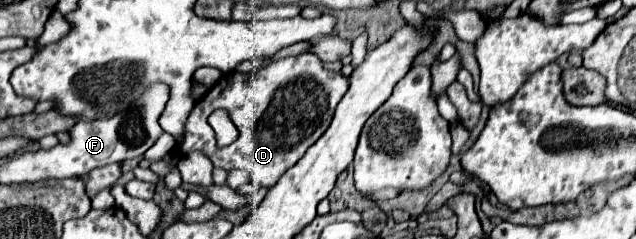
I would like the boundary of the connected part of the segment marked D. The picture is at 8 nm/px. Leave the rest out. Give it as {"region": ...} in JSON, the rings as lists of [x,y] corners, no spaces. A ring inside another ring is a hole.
{"region":[[[315,54],[279,58],[255,74],[223,74],[189,114],[183,142],[177,152],[179,156],[195,150],[203,152],[215,168],[245,170],[253,184],[271,188],[291,166],[295,166],[295,162],[299,162],[307,148],[323,136],[331,124],[335,106],[347,88],[347,78],[325,70]],[[217,108],[225,108],[239,128],[239,138],[225,148],[217,146],[215,132],[207,124],[207,116]]]}

